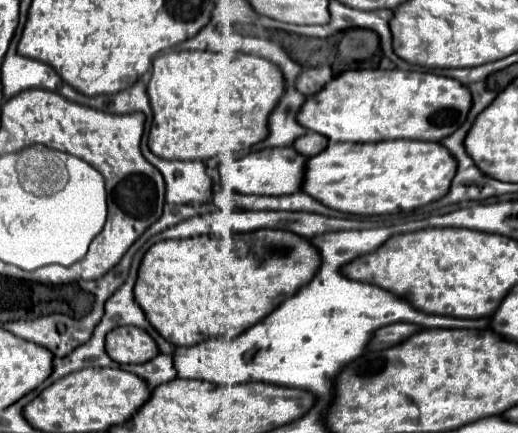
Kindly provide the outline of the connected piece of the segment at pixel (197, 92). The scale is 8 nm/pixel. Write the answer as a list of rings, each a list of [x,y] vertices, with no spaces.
[[[171,51],[153,59],[153,77],[147,93],[153,107],[153,125],[149,149],[165,159],[201,159],[207,161],[221,153],[235,153],[267,137],[267,119],[285,93],[283,71],[257,55],[249,53],[211,53],[211,51]]]

